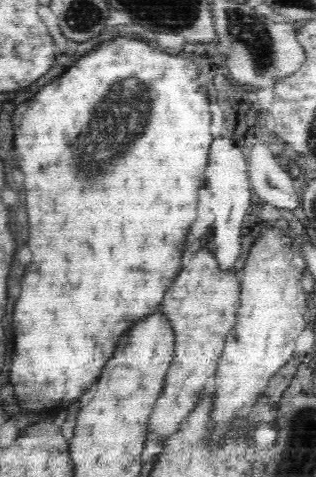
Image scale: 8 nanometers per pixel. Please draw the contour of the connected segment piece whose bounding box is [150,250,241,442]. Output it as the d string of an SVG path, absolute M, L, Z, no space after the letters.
M200 250L188 266L183 266L164 294L164 302L160 304L160 308L166 308L166 316L173 327L176 356L166 374L164 390L150 416L150 434L158 434L156 438L160 442L162 436L178 430L178 424L194 410L194 404L198 404L198 396L202 396L208 384L213 384L212 376L216 375L226 336L235 325L241 303L240 293L240 278L236 278L234 272L222 270L212 252Z

